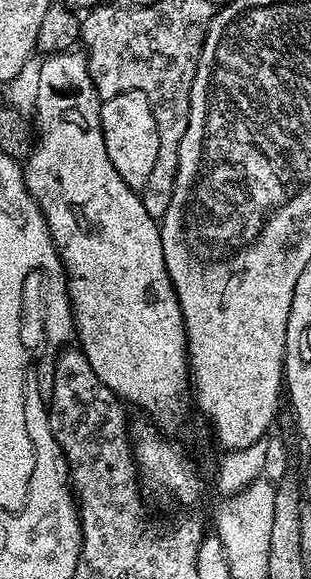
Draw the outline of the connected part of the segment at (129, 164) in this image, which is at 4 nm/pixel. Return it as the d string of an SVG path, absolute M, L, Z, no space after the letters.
M130 89L127 93L117 93L115 97L107 97L101 102L102 134L108 151L108 159L112 159L112 167L131 187L145 185L156 161L158 150L158 128L152 115L152 107L146 94Z

